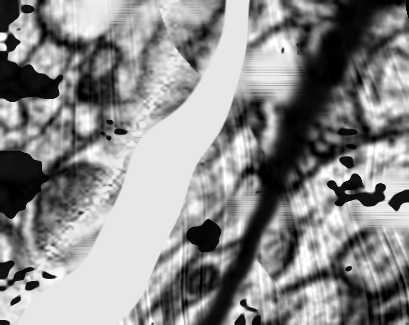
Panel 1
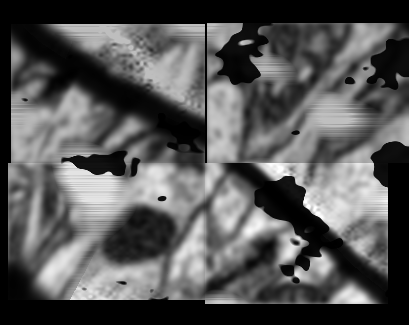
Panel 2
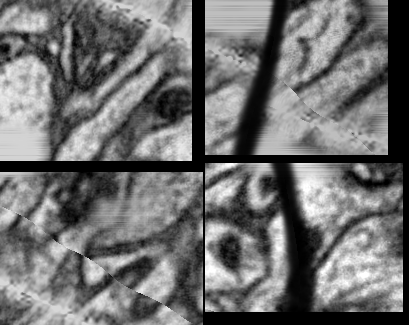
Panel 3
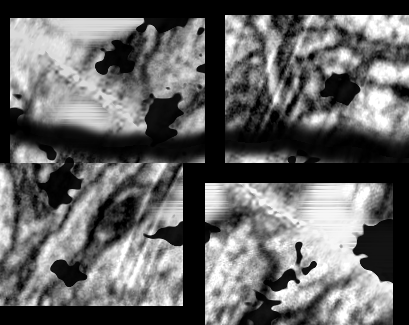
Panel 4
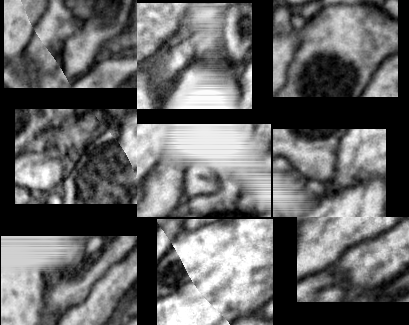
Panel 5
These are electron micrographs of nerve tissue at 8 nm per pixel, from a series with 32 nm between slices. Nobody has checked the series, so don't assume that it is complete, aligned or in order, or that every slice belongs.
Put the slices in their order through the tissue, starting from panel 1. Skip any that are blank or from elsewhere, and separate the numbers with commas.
1, 3, 5, 2, 4

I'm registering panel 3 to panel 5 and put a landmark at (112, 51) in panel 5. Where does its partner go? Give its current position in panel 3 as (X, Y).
(105, 247)

